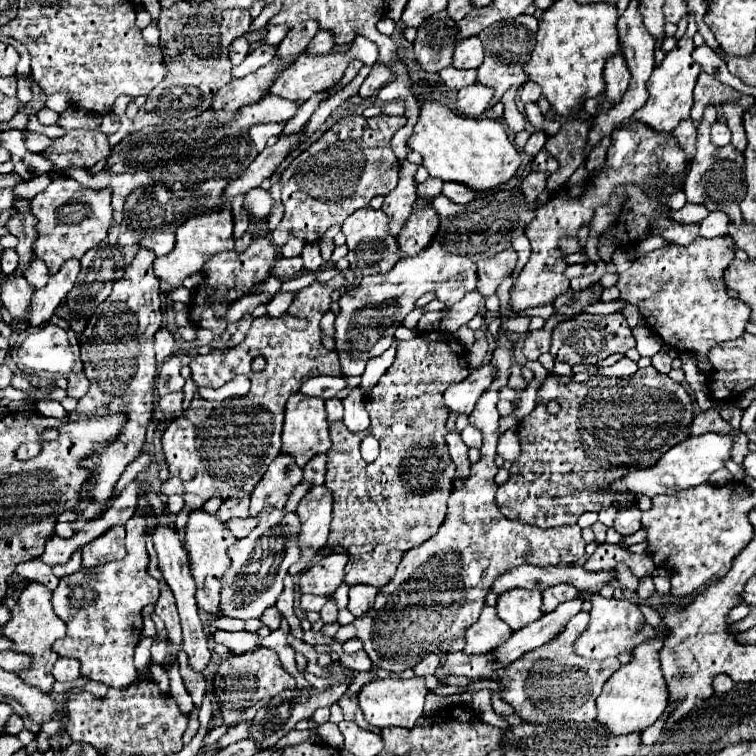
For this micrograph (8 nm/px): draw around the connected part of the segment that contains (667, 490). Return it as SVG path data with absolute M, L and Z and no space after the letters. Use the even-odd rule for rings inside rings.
M703 434L697 438L687 438L685 442L679 442L677 446L673 446L669 452L665 452L653 466L643 468L643 470L633 470L629 472L625 478L613 482L613 484L605 484L601 486L603 492L613 492L617 498L613 500L615 508L631 508L637 506L639 496L659 496L659 494L675 494L681 492L685 488L691 486L699 486L703 482L709 480L709 474L717 472L719 468L725 466L725 462L729 460L729 450L733 446L733 436L721 436L721 434ZM631 496L631 498L627 498Z

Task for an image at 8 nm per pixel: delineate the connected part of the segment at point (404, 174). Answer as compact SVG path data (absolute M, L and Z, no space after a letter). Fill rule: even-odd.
M403 162L401 174L399 174L399 184L395 190L391 190L385 196L385 202L381 206L381 210L391 218L391 222L389 222L389 234L391 236L399 234L401 226L405 224L405 218L413 210L413 202L417 200L417 196L415 196L415 188L417 188L415 172L417 172L417 166Z

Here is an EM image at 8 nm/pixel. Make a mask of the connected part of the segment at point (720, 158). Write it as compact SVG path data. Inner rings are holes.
M709 106L705 110L703 122L699 126L699 136L697 136L697 156L691 162L691 172L687 176L687 182L683 186L683 192L687 194L687 202L691 204L703 204L707 210L721 210L729 216L731 222L741 224L741 210L739 204L745 196L745 160L743 152L733 150L733 146L713 146L709 140L709 128L717 120L715 106Z

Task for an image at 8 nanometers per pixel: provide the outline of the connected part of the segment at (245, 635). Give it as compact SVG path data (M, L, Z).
M219 630L219 632L215 632L213 638L215 638L217 644L223 644L237 654L257 648L255 646L257 644L257 634L255 632L225 632L225 630Z

